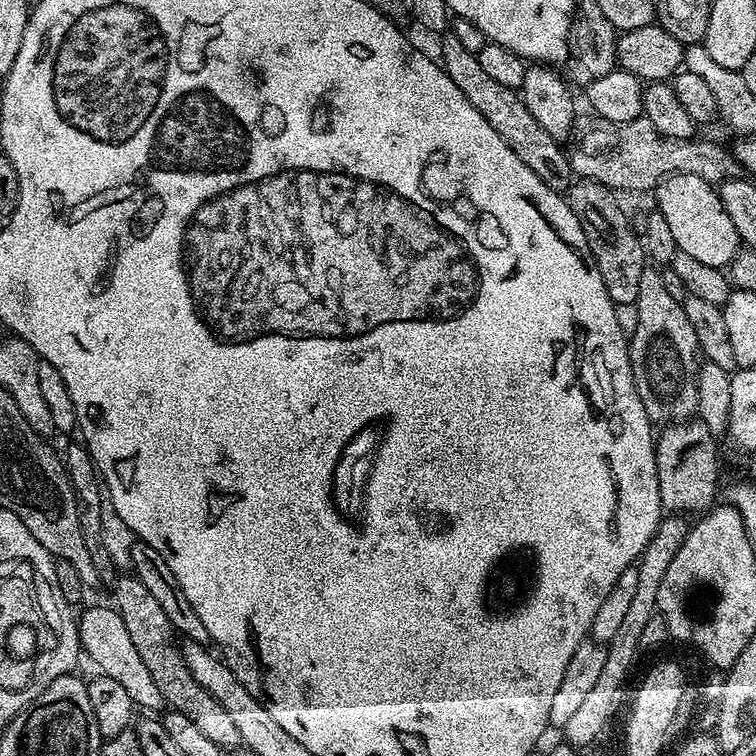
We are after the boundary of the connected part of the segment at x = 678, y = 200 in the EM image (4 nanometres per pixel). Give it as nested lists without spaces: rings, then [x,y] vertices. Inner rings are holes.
[[[672,174],[656,185],[655,196],[655,207],[670,225],[677,249],[707,266],[727,269],[742,245],[734,222],[730,222],[730,214],[722,206],[719,191],[702,178],[694,178],[694,174]]]

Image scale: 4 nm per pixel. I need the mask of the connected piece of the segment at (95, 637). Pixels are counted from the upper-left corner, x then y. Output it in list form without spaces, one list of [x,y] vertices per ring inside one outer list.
[[[96,604],[93,608],[86,609],[84,613],[79,613],[78,623],[83,655],[89,656],[100,667],[97,669],[103,675],[114,678],[114,682],[120,683],[126,689],[126,694],[130,694],[137,709],[145,708],[148,711],[145,713],[148,714],[156,714],[156,711],[159,713],[165,707],[162,690],[158,690],[150,670],[143,664],[133,640],[130,639],[130,633],[126,630],[126,625],[115,607],[108,605],[107,608],[104,604]]]

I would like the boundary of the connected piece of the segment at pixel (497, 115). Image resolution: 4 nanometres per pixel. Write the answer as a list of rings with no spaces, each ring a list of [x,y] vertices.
[[[449,30],[442,34],[442,38],[441,65],[458,90],[465,94],[466,100],[486,118],[494,130],[497,130],[503,141],[530,170],[534,170],[548,185],[555,188],[563,187],[571,179],[572,171],[569,155],[560,150],[559,141],[547,134],[546,130],[531,117],[523,97],[515,89],[499,85],[497,81],[483,72],[478,65],[475,53],[466,50],[466,46],[458,41],[457,35]]]

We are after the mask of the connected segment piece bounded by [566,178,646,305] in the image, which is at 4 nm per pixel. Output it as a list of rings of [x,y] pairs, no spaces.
[[[576,178],[567,185],[566,199],[582,226],[582,234],[586,234],[590,254],[598,266],[598,274],[602,274],[602,282],[606,282],[606,294],[610,294],[615,305],[635,304],[646,267],[646,257],[641,237],[637,233],[635,236],[624,221],[624,212],[616,201],[617,193],[593,180]]]

